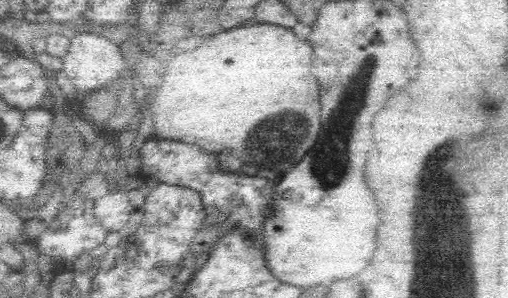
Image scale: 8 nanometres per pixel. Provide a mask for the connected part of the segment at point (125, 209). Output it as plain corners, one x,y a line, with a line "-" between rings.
113,188
105,196
95,200
93,213
108,233
119,232
130,218
130,203
126,193
116,192

